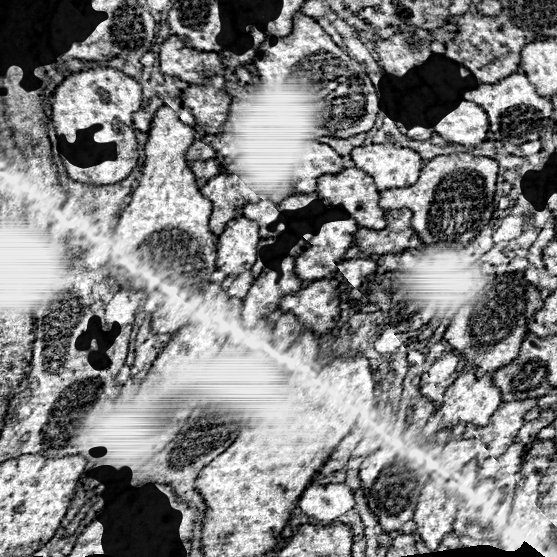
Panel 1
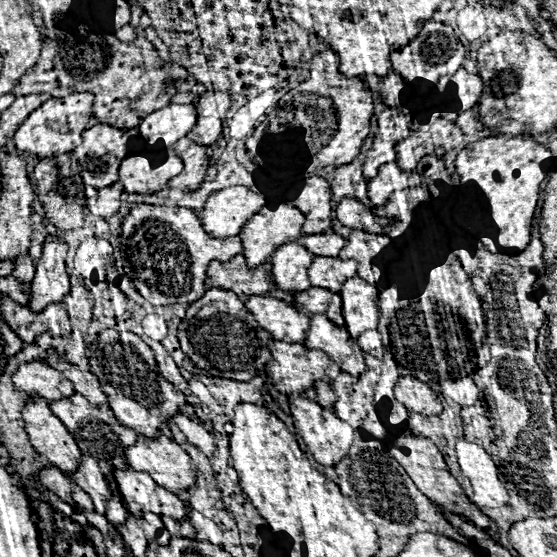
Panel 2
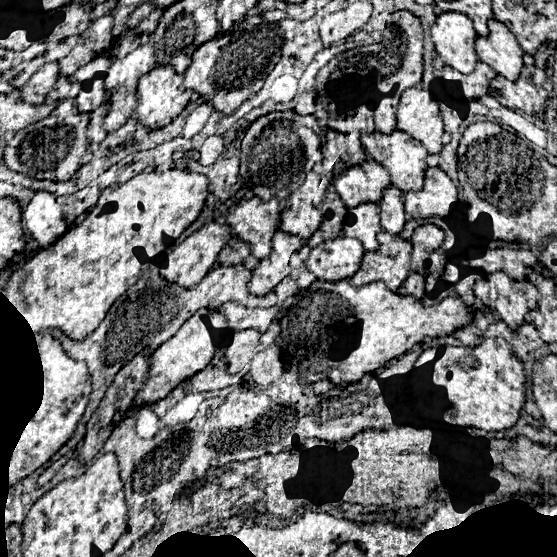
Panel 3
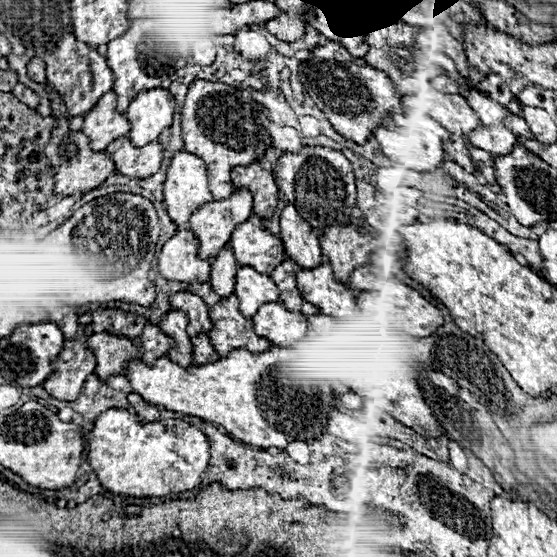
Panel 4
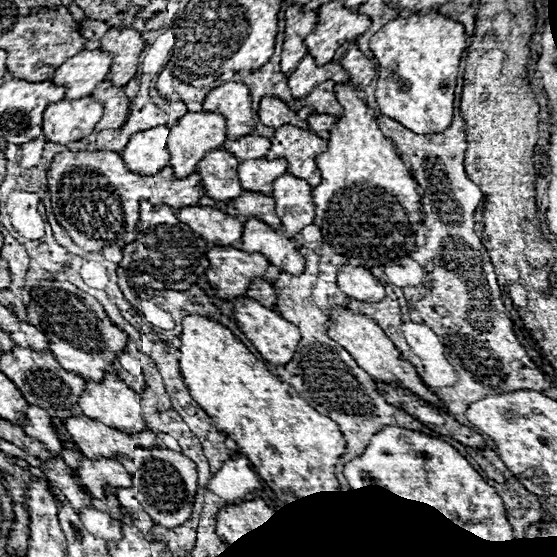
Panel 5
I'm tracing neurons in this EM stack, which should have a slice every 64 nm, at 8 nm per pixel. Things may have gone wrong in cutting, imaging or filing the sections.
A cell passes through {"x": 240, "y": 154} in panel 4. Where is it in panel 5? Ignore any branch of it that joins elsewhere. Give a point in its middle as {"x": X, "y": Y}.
{"x": 96, "y": 199}

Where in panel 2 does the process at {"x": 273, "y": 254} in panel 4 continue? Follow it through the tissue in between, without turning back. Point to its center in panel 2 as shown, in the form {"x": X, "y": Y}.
{"x": 290, "y": 262}

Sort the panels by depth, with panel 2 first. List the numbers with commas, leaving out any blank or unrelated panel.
2, 5, 3, 1, 4

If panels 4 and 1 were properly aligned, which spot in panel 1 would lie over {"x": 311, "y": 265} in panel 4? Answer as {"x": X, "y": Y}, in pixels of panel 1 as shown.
{"x": 299, "y": 272}

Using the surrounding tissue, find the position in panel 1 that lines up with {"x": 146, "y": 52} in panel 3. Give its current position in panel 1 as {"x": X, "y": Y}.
{"x": 514, "y": 414}

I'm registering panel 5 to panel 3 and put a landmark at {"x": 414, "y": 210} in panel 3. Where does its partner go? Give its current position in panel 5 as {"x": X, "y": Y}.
{"x": 243, "y": 125}

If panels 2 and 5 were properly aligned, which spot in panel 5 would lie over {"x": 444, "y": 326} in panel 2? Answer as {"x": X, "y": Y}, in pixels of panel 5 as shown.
{"x": 380, "y": 212}

